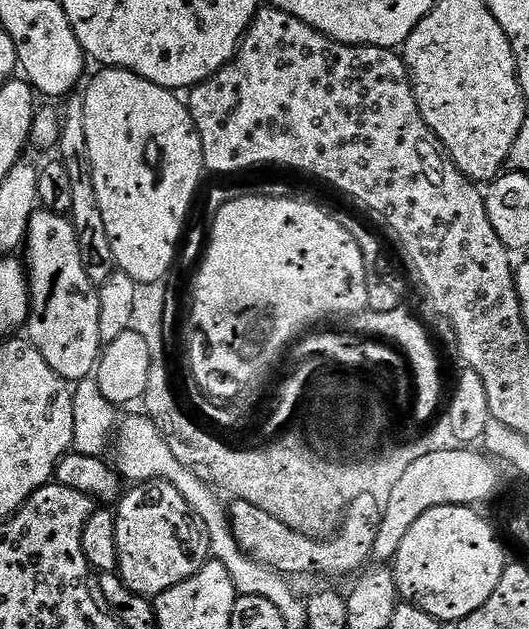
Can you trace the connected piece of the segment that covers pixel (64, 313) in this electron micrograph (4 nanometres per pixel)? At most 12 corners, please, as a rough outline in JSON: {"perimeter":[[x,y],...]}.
{"perimeter":[[34,211],[27,338],[76,385],[103,344],[73,220]]}

